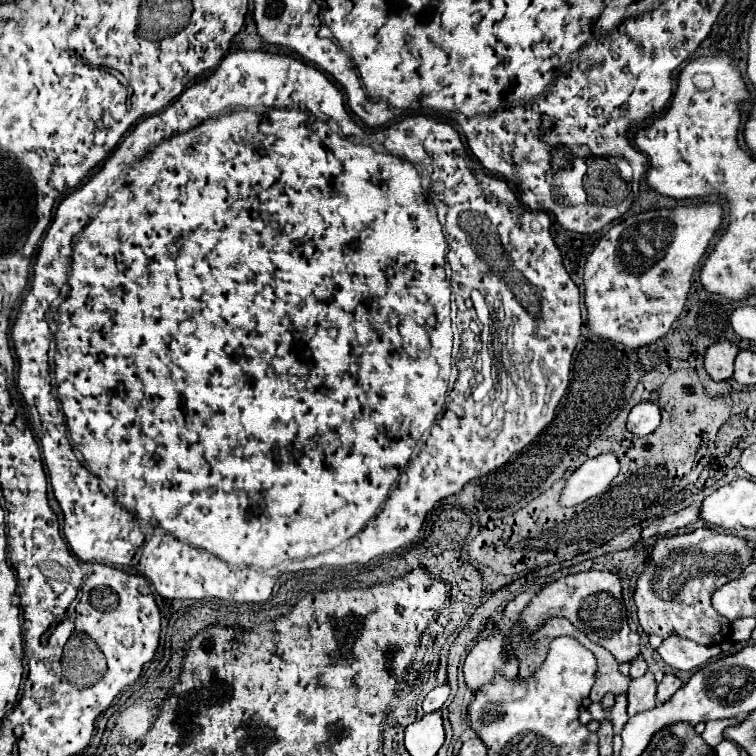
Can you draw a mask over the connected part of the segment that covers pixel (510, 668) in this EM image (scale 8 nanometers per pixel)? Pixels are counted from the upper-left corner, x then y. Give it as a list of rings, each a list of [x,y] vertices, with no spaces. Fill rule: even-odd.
[[[492,630],[490,638],[474,644],[464,660],[464,678],[472,692],[478,692],[484,684],[492,682],[496,672],[504,672],[504,678],[514,678],[518,674],[518,662],[504,654],[504,634]]]

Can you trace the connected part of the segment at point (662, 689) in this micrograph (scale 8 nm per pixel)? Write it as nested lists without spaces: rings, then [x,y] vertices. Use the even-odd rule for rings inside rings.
[[[664,674],[662,682],[658,684],[658,694],[656,694],[658,704],[662,704],[664,700],[670,700],[680,686],[682,686],[682,680],[680,678],[676,678],[674,674]]]

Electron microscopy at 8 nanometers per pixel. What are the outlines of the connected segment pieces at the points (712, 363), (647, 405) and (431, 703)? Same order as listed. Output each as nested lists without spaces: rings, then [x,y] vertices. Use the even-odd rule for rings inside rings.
[[[716,342],[706,350],[706,370],[708,374],[720,382],[732,378],[734,360],[738,354],[738,346],[734,342]]]
[[[640,402],[628,414],[628,430],[636,436],[648,436],[660,424],[662,410],[654,402]]]
[[[442,684],[442,686],[436,686],[432,692],[426,694],[424,702],[422,702],[422,708],[424,712],[434,712],[434,710],[440,710],[444,706],[444,702],[448,700],[450,696],[450,684]]]

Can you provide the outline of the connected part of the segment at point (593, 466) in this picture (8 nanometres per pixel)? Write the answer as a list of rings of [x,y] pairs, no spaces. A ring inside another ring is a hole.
[[[614,452],[600,454],[586,460],[566,482],[560,504],[576,506],[592,496],[600,496],[608,490],[610,482],[620,474],[620,460]]]

